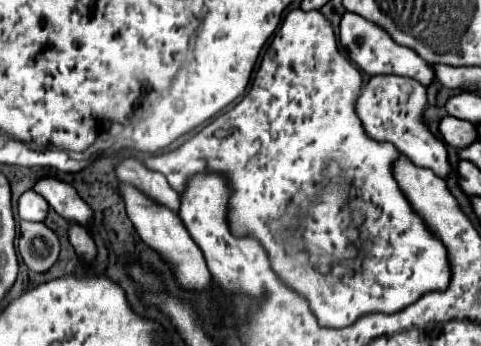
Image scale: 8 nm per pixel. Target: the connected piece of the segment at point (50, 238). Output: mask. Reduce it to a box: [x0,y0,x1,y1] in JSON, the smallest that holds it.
[18,221,60,273]

